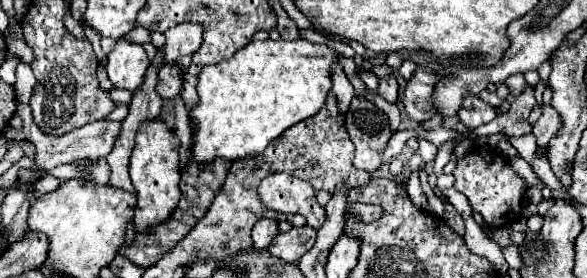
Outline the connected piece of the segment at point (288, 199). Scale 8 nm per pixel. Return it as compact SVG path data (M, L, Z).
M285 172L271 174L261 180L257 192L269 210L281 214L301 214L307 218L307 226L315 230L319 230L325 220L325 210L317 204L313 186L295 176Z

